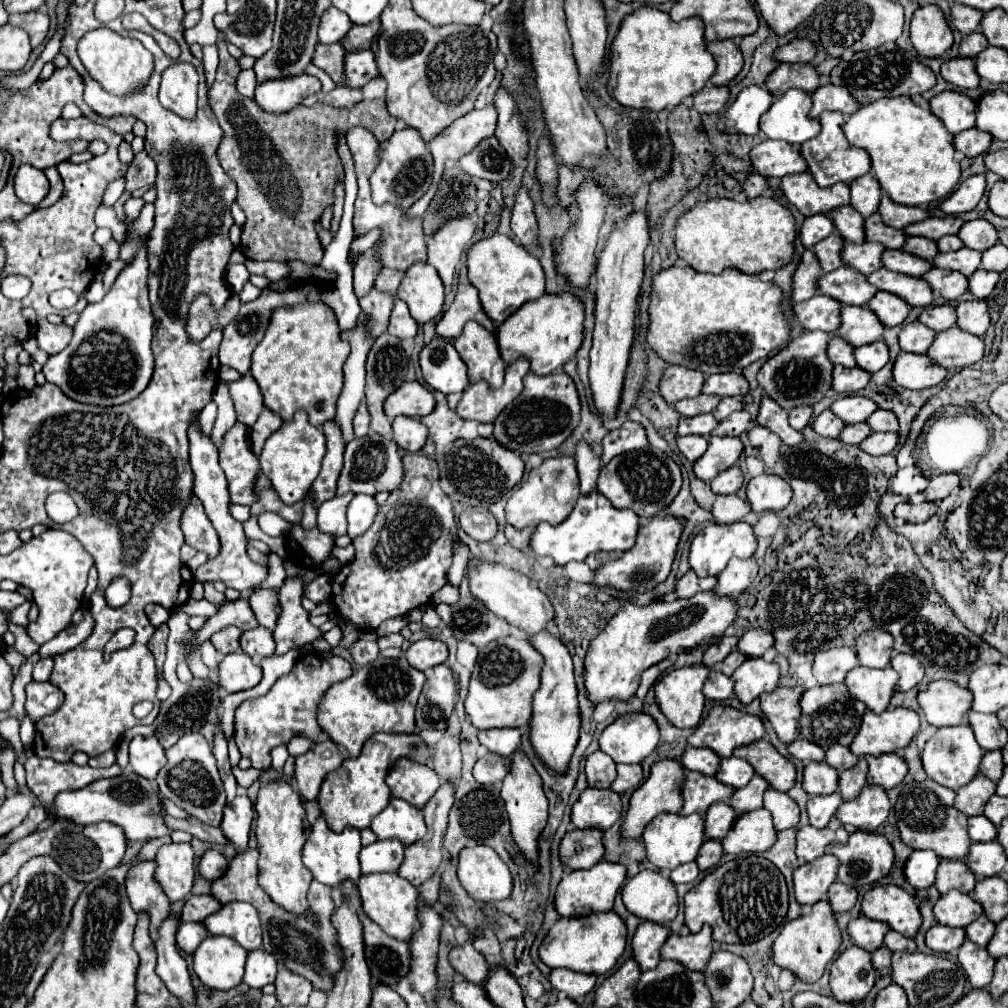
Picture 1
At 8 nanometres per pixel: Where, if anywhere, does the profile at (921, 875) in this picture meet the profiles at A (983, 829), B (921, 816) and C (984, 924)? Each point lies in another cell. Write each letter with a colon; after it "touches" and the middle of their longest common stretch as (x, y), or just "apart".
A: apart
B: touches (929, 850)
C: apart

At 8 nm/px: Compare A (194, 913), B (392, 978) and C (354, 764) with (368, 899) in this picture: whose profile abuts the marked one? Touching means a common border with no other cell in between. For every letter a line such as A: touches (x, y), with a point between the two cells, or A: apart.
A: apart
B: touches (382, 929)
C: apart

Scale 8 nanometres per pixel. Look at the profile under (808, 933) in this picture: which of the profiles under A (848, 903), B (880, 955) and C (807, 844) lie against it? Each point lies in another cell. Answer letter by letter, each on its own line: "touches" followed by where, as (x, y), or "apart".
A: touches (830, 905)
B: apart
C: apart

